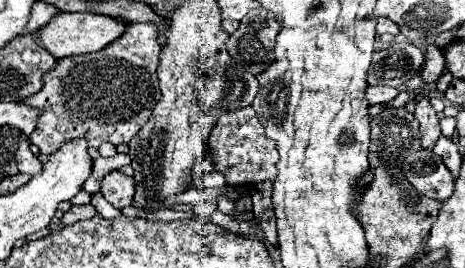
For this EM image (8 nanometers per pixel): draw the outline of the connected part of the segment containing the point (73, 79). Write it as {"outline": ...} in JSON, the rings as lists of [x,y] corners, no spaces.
{"outline":[[[130,23],[128,29],[102,51],[62,57],[56,61],[54,69],[44,73],[42,89],[38,93],[22,99],[24,105],[36,107],[40,111],[38,125],[30,137],[32,143],[38,145],[40,153],[50,155],[56,149],[60,149],[60,145],[64,145],[72,139],[80,139],[80,137],[84,137],[88,141],[88,145],[96,147],[96,149],[104,141],[108,141],[112,145],[130,143],[130,139],[144,127],[144,121],[148,121],[148,117],[152,113],[152,105],[156,105],[156,97],[160,97],[158,77],[156,77],[160,45],[156,41],[156,35],[158,35],[156,25]]]}

